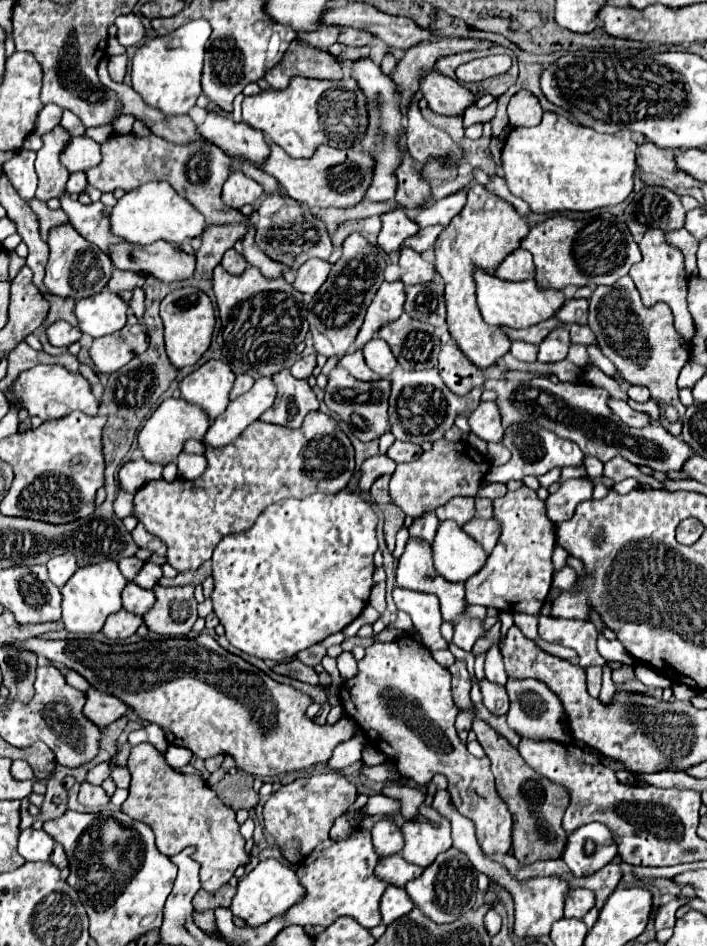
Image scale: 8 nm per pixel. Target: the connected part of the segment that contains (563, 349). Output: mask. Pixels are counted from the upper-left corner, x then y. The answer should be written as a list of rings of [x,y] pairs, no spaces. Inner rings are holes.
[[[566,326],[554,328],[554,330],[546,336],[546,340],[540,342],[538,360],[540,360],[540,362],[560,362],[560,360],[566,358],[568,346],[570,346],[568,328],[566,328]]]

